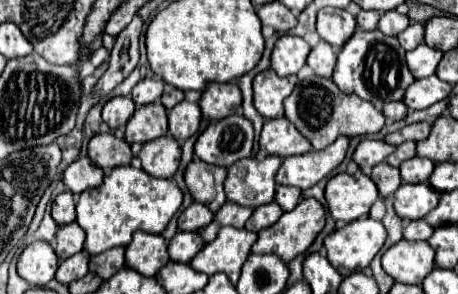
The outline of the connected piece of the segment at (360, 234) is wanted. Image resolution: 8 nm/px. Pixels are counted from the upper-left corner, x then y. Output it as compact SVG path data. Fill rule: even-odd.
M369 216L359 218L325 238L327 258L341 276L349 276L357 270L361 272L383 248L385 238L387 230L381 222Z

